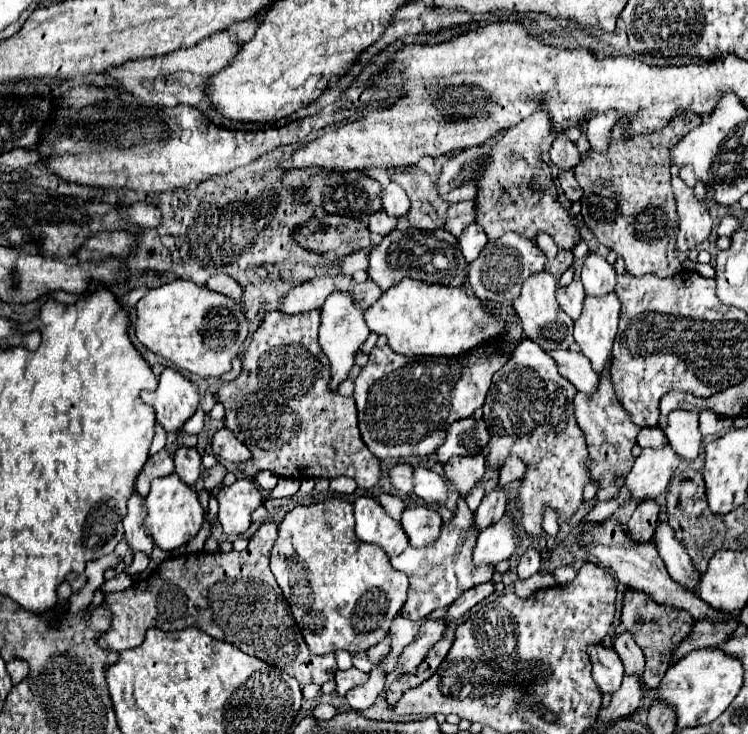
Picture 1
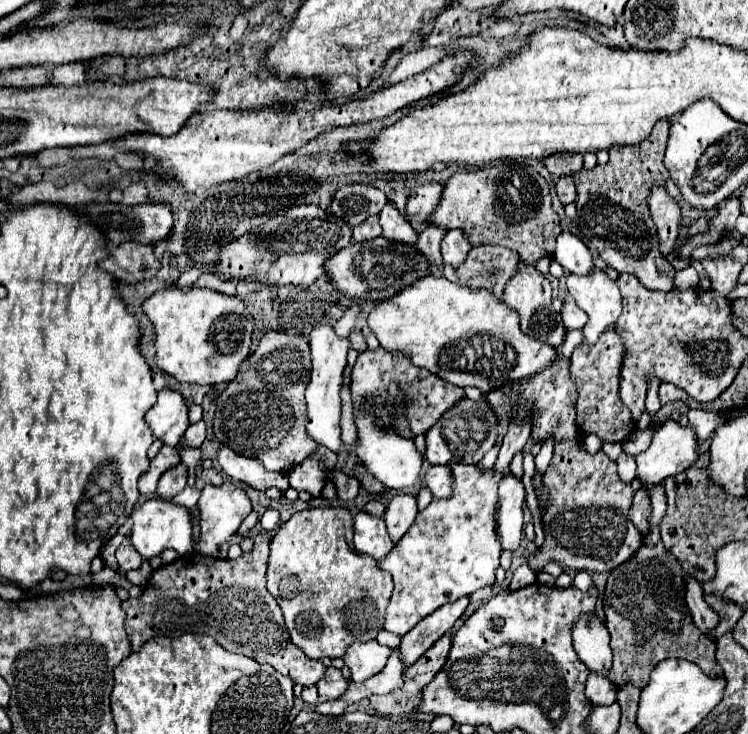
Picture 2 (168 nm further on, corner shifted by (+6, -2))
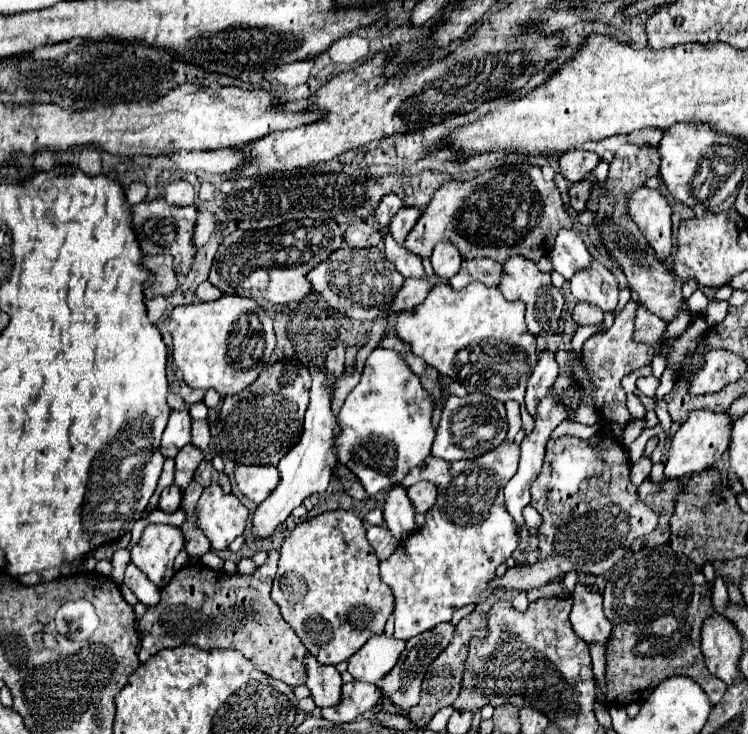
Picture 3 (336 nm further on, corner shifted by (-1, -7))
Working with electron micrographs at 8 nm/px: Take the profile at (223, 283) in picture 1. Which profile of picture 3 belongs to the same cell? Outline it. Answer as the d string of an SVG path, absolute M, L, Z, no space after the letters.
M208 280L202 282L198 288L196 288L196 298L200 302L212 302L212 300L218 300L222 296L222 292L218 292L218 288L214 288Z

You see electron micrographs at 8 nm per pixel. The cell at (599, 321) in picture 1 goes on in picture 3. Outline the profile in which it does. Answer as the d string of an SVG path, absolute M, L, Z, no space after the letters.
M592 260L582 272L576 272L570 280L570 292L584 302L600 306L604 312L614 312L618 304L618 282L614 274Z

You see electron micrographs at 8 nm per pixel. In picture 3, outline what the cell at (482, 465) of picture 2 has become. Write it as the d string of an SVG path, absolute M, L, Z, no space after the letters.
M508 400L504 406L506 406L506 418L508 418L508 426L510 426L506 440L510 440L510 442L512 442L512 440L514 440L514 436L518 434L518 430L522 428L522 422L520 422L520 404L518 404L518 402Z

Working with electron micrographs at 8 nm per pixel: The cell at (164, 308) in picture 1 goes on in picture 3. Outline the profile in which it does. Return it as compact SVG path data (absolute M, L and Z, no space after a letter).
M222 296L214 302L194 302L190 306L176 306L170 314L176 322L174 338L174 366L180 370L190 388L216 388L220 396L238 394L252 384L262 368L268 366L276 346L272 318L264 308L242 296Z

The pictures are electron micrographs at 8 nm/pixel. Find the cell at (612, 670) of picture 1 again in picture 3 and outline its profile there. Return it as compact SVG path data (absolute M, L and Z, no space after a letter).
M576 584L572 590L572 612L570 622L578 638L592 644L606 644L610 638L612 624L602 612L602 594L590 590L586 584Z

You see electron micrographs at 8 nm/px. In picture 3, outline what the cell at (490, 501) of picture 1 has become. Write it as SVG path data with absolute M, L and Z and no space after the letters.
M544 350L538 356L538 364L536 364L532 376L530 376L526 398L524 398L524 406L526 406L526 410L532 416L536 412L536 404L540 402L542 396L548 394L548 390L552 388L556 376L558 376L558 364L556 364L554 352L552 350Z

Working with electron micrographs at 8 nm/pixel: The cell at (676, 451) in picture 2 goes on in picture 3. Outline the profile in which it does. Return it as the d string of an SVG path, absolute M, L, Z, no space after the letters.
M710 410L690 412L690 418L680 426L680 430L676 432L676 436L672 440L664 476L666 478L684 478L694 472L712 468L714 462L728 450L730 436L732 436L732 420L730 420L730 416L726 416L726 412L710 412Z

